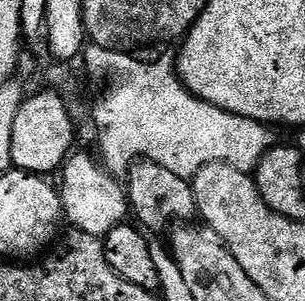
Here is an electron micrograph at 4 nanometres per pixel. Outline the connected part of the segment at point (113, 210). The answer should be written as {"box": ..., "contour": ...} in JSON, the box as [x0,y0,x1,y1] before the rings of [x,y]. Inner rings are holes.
{"box":[59,154,130,237],"contour":[[[74,154],[63,168],[65,180],[59,183],[59,194],[63,215],[73,222],[72,226],[83,233],[103,237],[120,223],[126,222],[130,214],[129,196],[126,188],[117,179],[112,179],[99,164],[85,155]]]}

